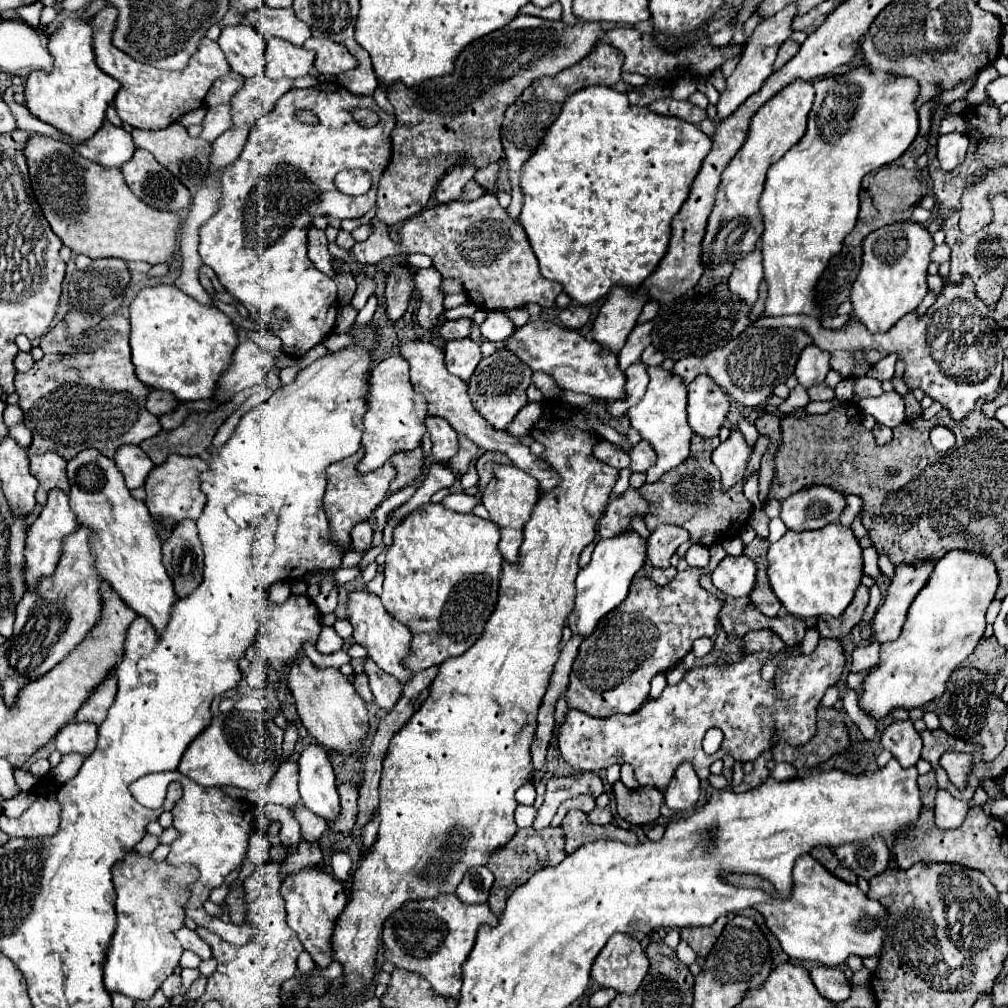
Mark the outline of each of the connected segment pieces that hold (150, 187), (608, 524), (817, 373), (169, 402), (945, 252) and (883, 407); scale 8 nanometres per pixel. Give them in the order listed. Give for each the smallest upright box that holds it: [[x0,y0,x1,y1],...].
[[120,149,190,211],[598,489,646,539],[794,345,830,387],[146,389,178,417],[930,243,950,265],[858,391,904,427]]

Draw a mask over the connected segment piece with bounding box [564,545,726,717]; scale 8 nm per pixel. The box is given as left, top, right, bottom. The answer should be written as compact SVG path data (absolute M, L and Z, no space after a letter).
M712 545L712 557L706 567L688 567L662 587L652 583L646 575L636 575L626 601L622 601L614 613L602 617L598 629L582 641L564 695L568 707L590 717L612 717L616 713L638 711L648 699L652 677L678 665L682 657L690 653L698 637L712 637L716 633L724 599L702 589L698 579L704 573L712 573L724 557L726 551L722 545Z

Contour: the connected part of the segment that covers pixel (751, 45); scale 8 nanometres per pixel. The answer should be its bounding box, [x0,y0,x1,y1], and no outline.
[716,5,798,121]

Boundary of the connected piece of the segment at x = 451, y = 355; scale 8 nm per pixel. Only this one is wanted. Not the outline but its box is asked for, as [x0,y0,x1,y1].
[446,339,482,381]

